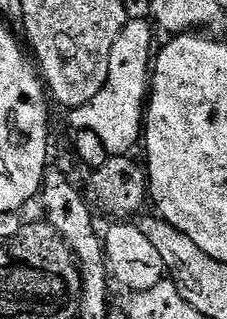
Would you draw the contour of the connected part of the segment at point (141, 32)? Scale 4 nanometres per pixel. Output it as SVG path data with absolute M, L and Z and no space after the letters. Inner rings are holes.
M129 20L120 37L116 37L116 45L112 45L112 61L108 65L108 81L104 89L100 89L88 105L80 105L69 112L73 130L96 133L96 137L104 141L104 149L108 149L110 156L130 155L143 138L144 112L152 86L152 56L156 51L153 30L155 28L147 20Z

